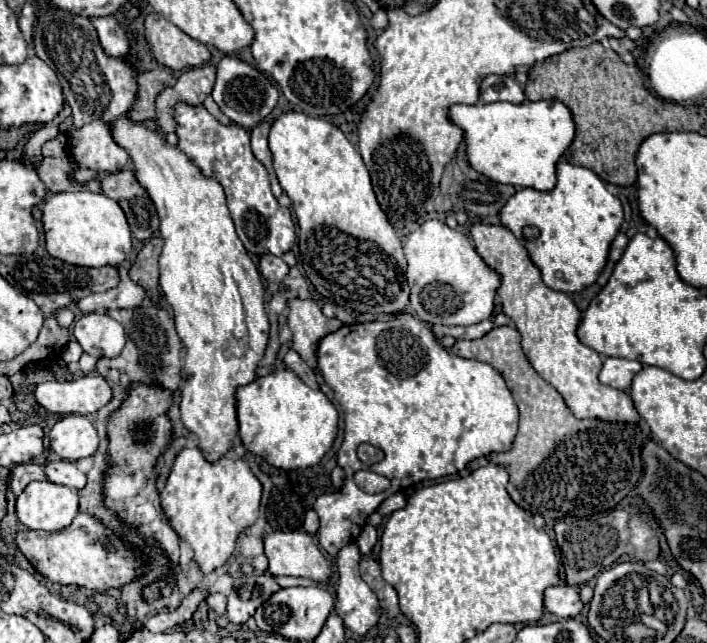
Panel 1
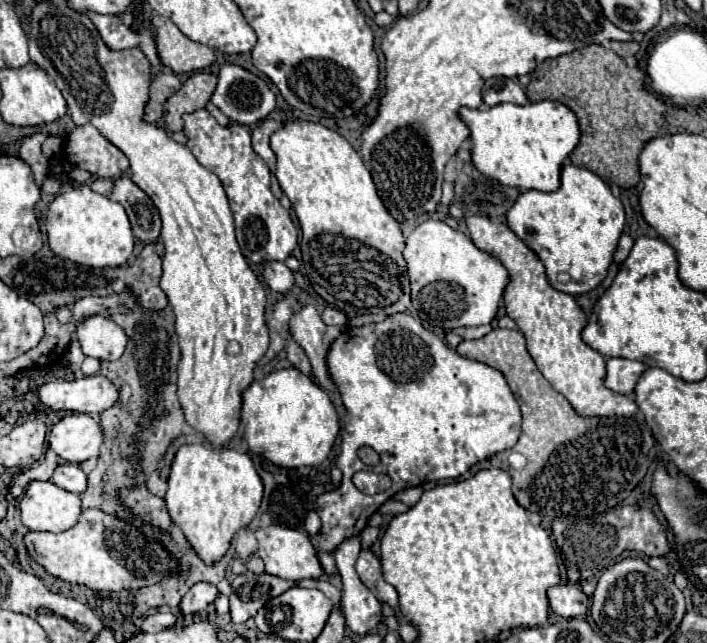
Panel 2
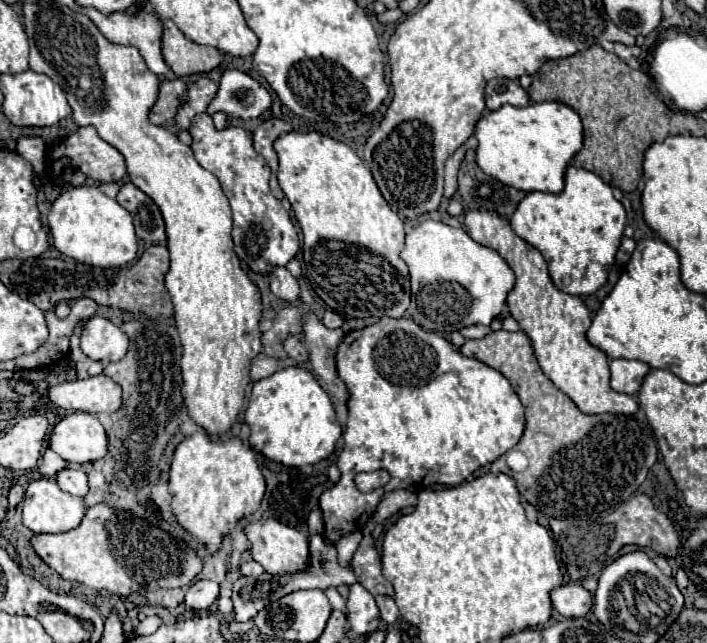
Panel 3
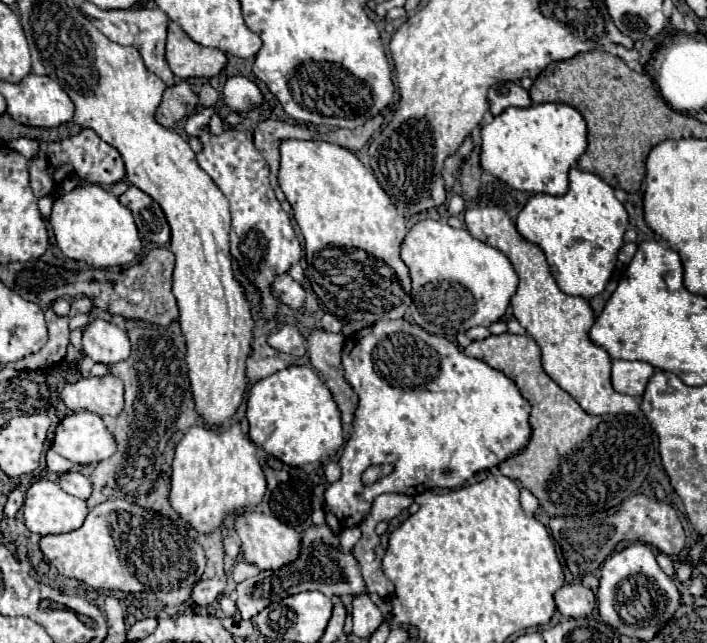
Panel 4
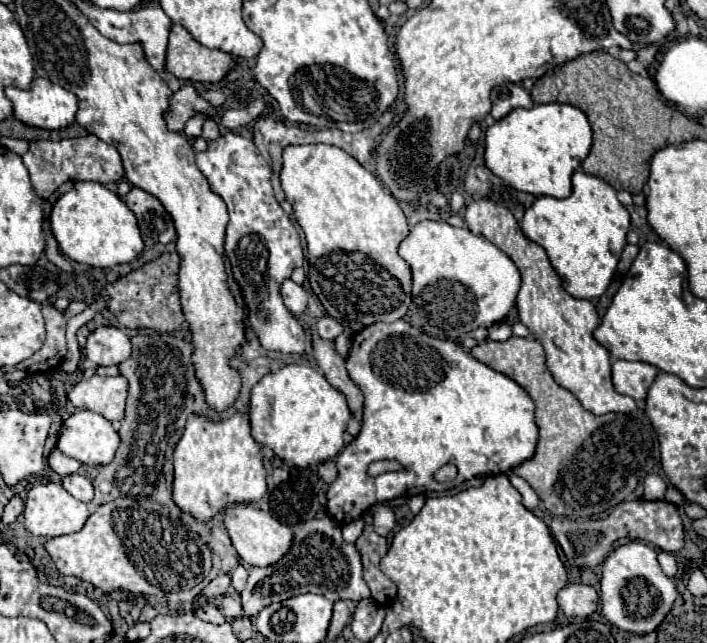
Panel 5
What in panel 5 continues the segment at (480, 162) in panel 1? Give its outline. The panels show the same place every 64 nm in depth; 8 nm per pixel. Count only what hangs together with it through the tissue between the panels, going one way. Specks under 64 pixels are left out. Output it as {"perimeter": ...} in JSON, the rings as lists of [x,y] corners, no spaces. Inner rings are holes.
{"perimeter":[[[540,104],[530,110],[516,108],[486,130],[486,166],[506,184],[534,196],[568,198],[572,174],[592,148],[592,128],[586,114],[570,104]]]}

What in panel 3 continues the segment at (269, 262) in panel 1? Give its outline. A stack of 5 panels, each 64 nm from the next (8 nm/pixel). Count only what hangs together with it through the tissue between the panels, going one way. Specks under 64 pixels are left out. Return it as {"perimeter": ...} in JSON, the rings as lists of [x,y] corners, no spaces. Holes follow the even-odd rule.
{"perimeter":[[[274,268],[274,270],[272,270],[270,290],[272,290],[278,298],[282,298],[282,300],[286,300],[286,302],[290,302],[290,304],[294,304],[294,302],[300,300],[298,280],[296,280],[286,268]]]}

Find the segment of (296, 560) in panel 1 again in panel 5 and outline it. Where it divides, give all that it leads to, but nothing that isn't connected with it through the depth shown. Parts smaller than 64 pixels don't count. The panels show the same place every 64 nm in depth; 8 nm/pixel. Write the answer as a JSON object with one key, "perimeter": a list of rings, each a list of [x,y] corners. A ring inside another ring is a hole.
{"perimeter":[[[232,504],[224,510],[224,526],[228,530],[228,536],[238,552],[238,556],[250,564],[250,566],[268,566],[280,560],[290,544],[292,544],[292,530],[284,524],[280,524],[272,514],[258,510],[250,504]]]}

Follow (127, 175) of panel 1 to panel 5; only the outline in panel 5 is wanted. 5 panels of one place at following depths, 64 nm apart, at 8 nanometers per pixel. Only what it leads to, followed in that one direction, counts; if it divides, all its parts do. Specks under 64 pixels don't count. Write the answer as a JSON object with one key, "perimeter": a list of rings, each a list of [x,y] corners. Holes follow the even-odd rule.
{"perimeter":[[[132,188],[130,194],[124,198],[128,208],[136,214],[138,226],[144,236],[168,244],[176,240],[176,228],[172,222],[172,216],[166,212],[166,208],[160,204],[160,200],[142,188]]]}

